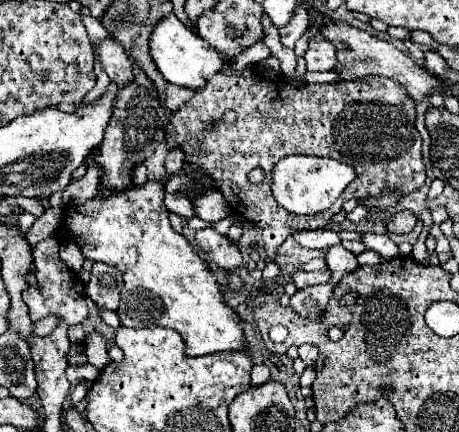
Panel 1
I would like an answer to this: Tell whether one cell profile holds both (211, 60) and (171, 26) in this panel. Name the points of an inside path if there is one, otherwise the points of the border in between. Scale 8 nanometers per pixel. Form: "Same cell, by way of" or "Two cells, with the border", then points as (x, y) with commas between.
Same cell, by way of (182, 34)

